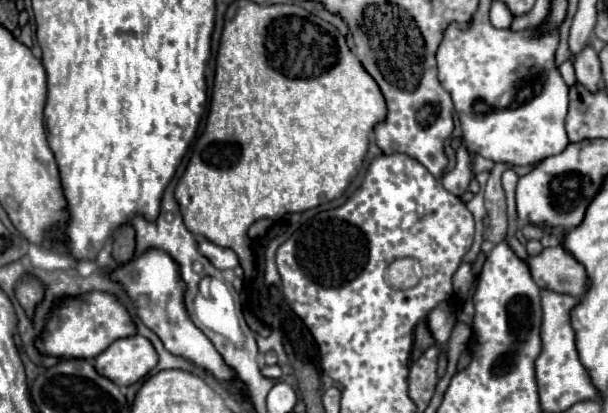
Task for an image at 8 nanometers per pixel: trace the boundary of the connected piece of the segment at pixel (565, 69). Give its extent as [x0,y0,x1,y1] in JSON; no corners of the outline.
[559,60,576,87]

